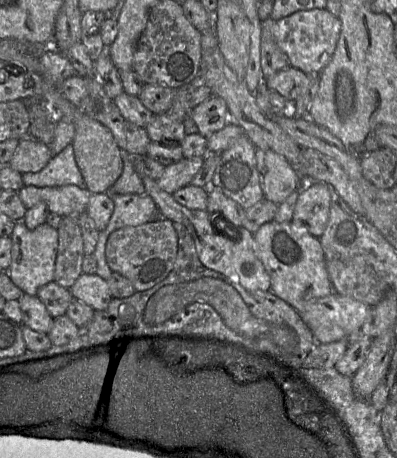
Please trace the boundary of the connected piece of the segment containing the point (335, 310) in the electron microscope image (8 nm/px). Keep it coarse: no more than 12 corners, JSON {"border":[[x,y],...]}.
{"border":[[336,292],[300,310],[317,343],[359,335],[372,307]]}

